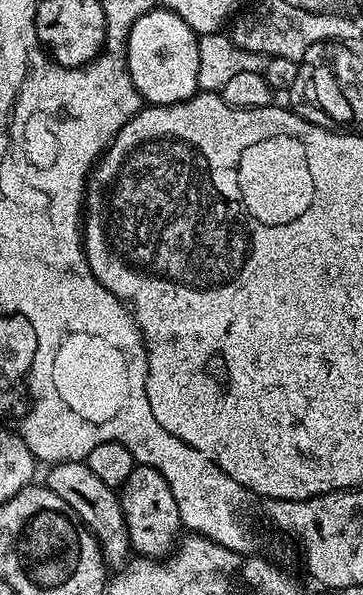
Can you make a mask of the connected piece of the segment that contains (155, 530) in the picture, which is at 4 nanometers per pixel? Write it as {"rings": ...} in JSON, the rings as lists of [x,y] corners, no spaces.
{"rings":[[[136,465],[127,478],[123,479],[117,493],[128,528],[130,549],[136,555],[145,558],[166,559],[180,537],[181,523],[177,512],[177,500],[173,500],[173,492],[169,492],[165,476],[161,476],[161,472],[157,472],[152,466]]]}

